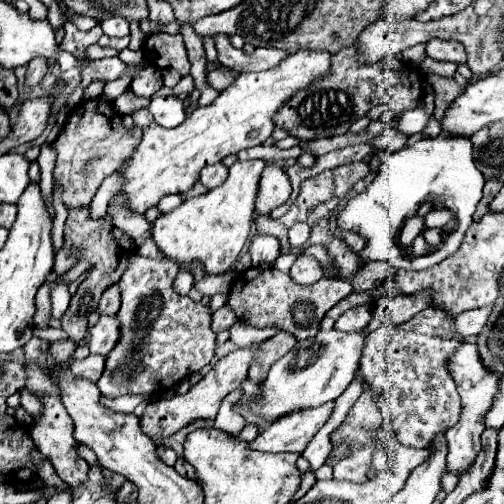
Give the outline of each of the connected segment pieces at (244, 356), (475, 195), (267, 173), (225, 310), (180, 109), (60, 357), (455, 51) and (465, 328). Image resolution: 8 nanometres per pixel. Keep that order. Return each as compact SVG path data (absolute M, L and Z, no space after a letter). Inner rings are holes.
M262 342L260 344L250 344L250 346L244 346L240 350L230 352L228 356L218 360L212 366L212 370L198 384L194 384L186 394L176 394L170 400L160 400L160 402L150 404L144 412L144 416L142 416L142 422L140 422L144 434L148 434L152 440L156 440L158 436L168 436L168 434L178 432L180 428L188 426L190 422L194 422L198 418L216 418L222 400L232 390L240 388L240 384L248 378L248 368L250 368L252 360L256 358L256 354L260 352L260 348L262 348Z
M440 134L438 138L424 138L412 146L381 157L378 176L374 178L374 182L356 198L348 200L338 218L338 224L342 228L358 230L366 238L366 246L360 252L364 260L384 260L392 268L400 268L400 262L404 260L404 264L410 264L410 270L424 270L456 252L460 240L472 224L472 216L478 202L482 200L482 188L486 184L486 178L474 164L472 148L474 144L470 136ZM426 202L430 202L434 208L448 208L454 214L456 224L444 230L438 248L424 256L412 256L412 250L400 244L400 232L404 222L416 216L420 204Z
M270 164L264 168L264 176L260 178L260 192L256 200L256 214L270 214L274 208L282 206L292 192L290 178L284 168Z
M222 306L220 310L216 310L214 314L212 314L212 330L218 334L218 332L224 332L224 330L228 330L232 324L236 324L238 322L238 318L236 318L236 314L228 308L228 306Z
M160 96L150 100L150 114L156 124L164 128L176 128L184 120L184 104L176 96Z
M58 340L58 342L50 342L48 344L48 352L54 358L54 362L64 362L68 360L76 350L76 342L72 340Z
M432 38L426 44L426 54L434 60L442 60L442 62L466 62L466 52L464 46L458 40L440 40L440 38Z
M490 304L490 306L468 310L468 312L462 312L460 316L456 316L456 328L460 328L460 336L470 338L474 334L480 334L488 322L492 310L494 310L494 306Z

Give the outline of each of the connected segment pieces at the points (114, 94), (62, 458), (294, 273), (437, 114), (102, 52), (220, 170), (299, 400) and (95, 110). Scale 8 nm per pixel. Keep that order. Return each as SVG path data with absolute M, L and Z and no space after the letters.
M122 76L120 80L114 80L114 82L106 82L106 86L104 86L104 96L114 102L128 86L130 86L128 76Z
M46 396L42 398L44 402L44 416L42 420L34 422L32 426L32 440L36 442L36 446L40 448L40 452L54 464L58 476L66 482L66 484L72 484L72 486L80 486L88 480L88 472L90 472L90 466L86 460L82 460L76 452L76 440L72 436L74 428L72 428L72 418L68 416L64 404L60 402L60 398L54 398L54 396Z
M300 254L298 260L294 262L292 270L290 270L290 276L292 280L296 280L298 284L314 284L316 280L320 280L324 276L322 272L322 266L320 262L314 258L314 256L306 256L306 254Z
M428 74L428 82L434 84L436 88L436 108L434 108L434 118L442 120L448 104L456 100L456 96L462 96L462 88L456 84L454 78L442 78L436 74Z
M93 44L86 49L86 56L92 59L118 56L119 52L112 48L102 48L99 44Z
M218 162L218 164L206 166L206 168L200 172L200 182L202 182L206 188L216 188L216 186L220 186L220 184L226 180L226 176L228 176L228 168Z
M334 328L330 332L320 330L314 338L300 340L282 360L270 368L268 378L260 388L260 402L254 404L254 410L264 418L276 420L288 412L314 408L336 400L356 376L366 338L368 332L364 330L342 332Z
M104 96L74 106L66 120L64 130L60 132L54 144L58 150L54 178L60 180L62 184L64 204L68 208L90 204L102 180L108 174L116 172L118 168L124 168L124 164L136 152L138 144L140 144L140 128L128 132L122 126L122 118L112 110L112 104Z

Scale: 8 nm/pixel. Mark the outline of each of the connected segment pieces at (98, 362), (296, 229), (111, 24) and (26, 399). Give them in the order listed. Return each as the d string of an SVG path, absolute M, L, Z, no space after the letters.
M90 354L84 360L74 360L70 364L70 370L78 378L86 378L90 382L98 382L98 378L102 376L102 370L104 370L104 356Z
M306 222L294 224L290 228L290 232L288 232L288 238L290 238L290 244L292 246L302 246L310 238L310 226Z
M112 16L108 20L104 20L104 24L100 24L106 36L114 36L114 38L122 38L122 36L130 36L128 30L128 22L120 20L120 16Z
M22 388L22 390L20 390L20 396L22 396L22 406L24 406L24 410L26 410L34 420L40 418L42 402L40 402L36 396L32 396L32 392L30 392L28 388Z

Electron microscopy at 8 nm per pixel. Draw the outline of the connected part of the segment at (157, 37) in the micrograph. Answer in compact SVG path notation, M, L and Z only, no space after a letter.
M166 32L150 34L144 42L144 52L148 54L154 66L162 64L158 68L174 68L182 76L188 76L190 60L182 34L166 34Z

